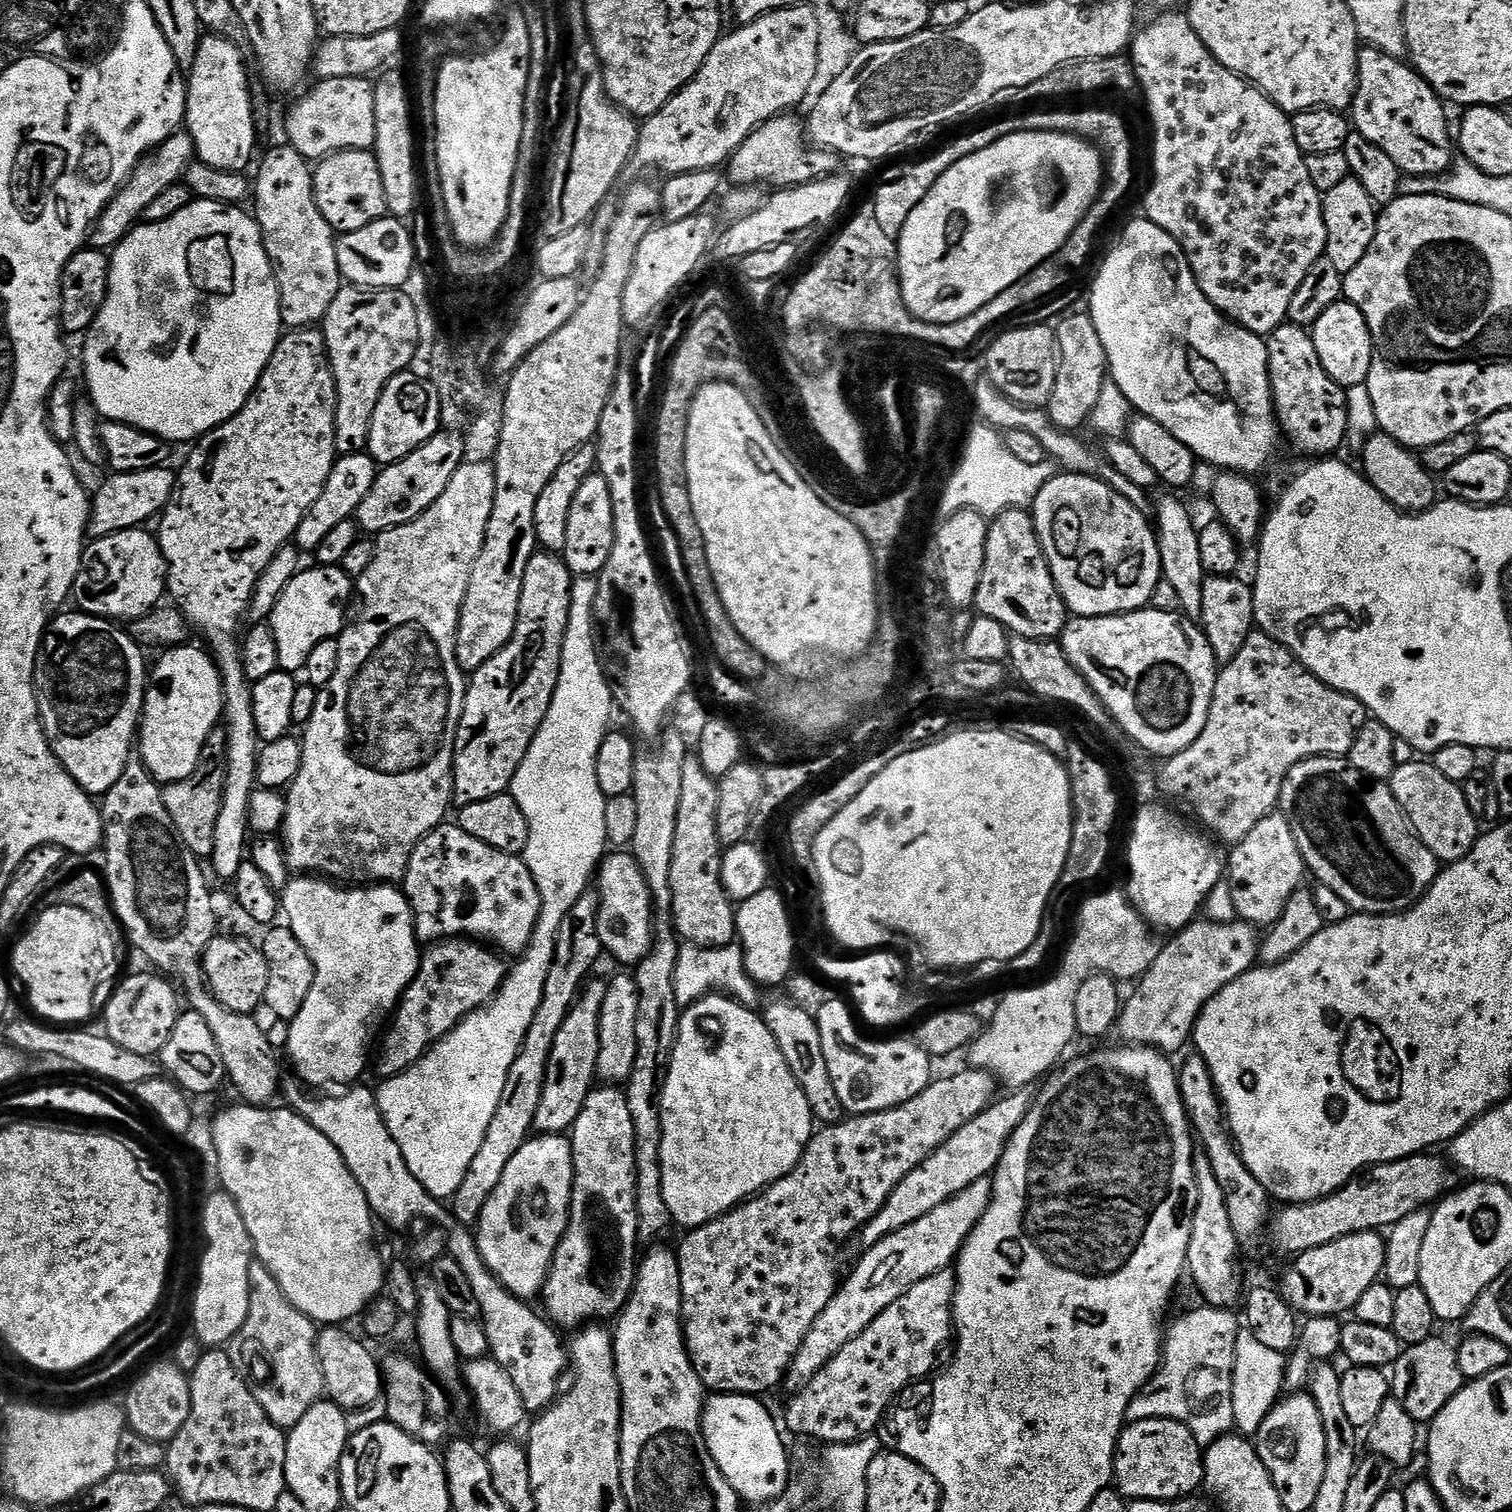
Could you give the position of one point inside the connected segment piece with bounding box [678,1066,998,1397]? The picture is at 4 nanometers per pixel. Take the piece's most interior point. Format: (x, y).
(753, 1281)

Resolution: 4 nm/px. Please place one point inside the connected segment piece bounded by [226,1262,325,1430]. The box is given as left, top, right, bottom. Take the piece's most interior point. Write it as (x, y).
(275, 1352)

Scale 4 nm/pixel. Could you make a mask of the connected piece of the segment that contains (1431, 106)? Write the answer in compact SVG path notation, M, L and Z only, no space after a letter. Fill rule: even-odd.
M1364 46L1356 53L1356 93L1350 123L1393 160L1405 177L1441 176L1452 167L1454 136L1448 133L1445 101L1424 81L1411 63L1382 50Z

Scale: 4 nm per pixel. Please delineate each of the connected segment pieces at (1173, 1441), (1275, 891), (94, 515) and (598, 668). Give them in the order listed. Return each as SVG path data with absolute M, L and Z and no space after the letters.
M1148 1420L1129 1423L1116 1443L1114 1487L1121 1496L1134 1500L1182 1500L1204 1483L1204 1454L1191 1430L1174 1420Z
M1280 811L1271 812L1242 842L1238 842L1226 856L1226 887L1230 890L1230 898L1234 898L1234 910L1237 917L1245 924L1253 926L1271 926L1282 918L1282 910L1286 910L1286 902L1296 893L1296 889L1305 883L1306 869L1304 859L1298 850L1298 842L1294 842L1294 833L1290 830L1290 822Z
M165 466L154 470L117 472L109 475L109 480L94 492L88 518L88 536L109 536L127 528L147 525L147 520L155 521L170 502L170 494L174 494L177 473L171 472L170 469L171 467Z
M593 577L573 579L558 686L550 702L550 710L546 710L546 718L542 718L542 726L534 734L534 742L530 742L530 750L526 750L526 758L522 758L510 789L511 796L518 802L522 814L526 814L530 826L522 859L540 895L540 913L534 926L532 942L515 961L516 968L514 964L504 985L496 991L496 997L489 1004L462 1018L462 1022L458 1022L450 1034L433 1044L419 1062L402 1074L387 1077L381 1083L384 1085L375 1093L381 1116L401 1150L406 1166L426 1191L439 1201L447 1201L456 1193L458 1186L462 1186L462 1178L466 1178L466 1170L470 1170L470 1161L474 1154L478 1154L482 1138L486 1138L490 1118L494 1118L494 1110L498 1110L498 1102L502 1099L506 1074L510 1074L510 1066L514 1066L514 1058L518 1058L526 1030L530 1030L530 1022L534 1022L534 1013L542 1003L542 989L546 987L546 974L550 974L550 962L554 962L554 946L558 942L562 918L566 918L574 902L578 902L578 898L589 891L609 847L606 838L606 797L598 786L596 755L598 746L602 746L610 731L608 723L614 713L614 701L612 686L604 675L602 652L598 647L598 629L592 613L595 597L596 580Z

